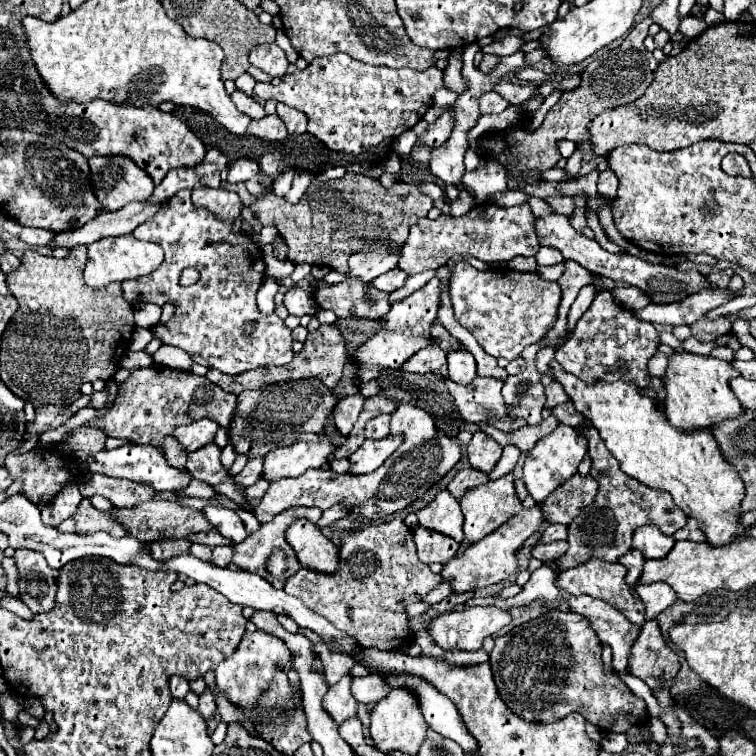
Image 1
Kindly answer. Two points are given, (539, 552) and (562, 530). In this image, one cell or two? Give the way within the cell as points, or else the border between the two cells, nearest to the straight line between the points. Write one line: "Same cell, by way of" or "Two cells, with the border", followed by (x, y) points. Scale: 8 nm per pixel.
Two cells, with the border (540, 542), (551, 543), (552, 541), (567, 540)

